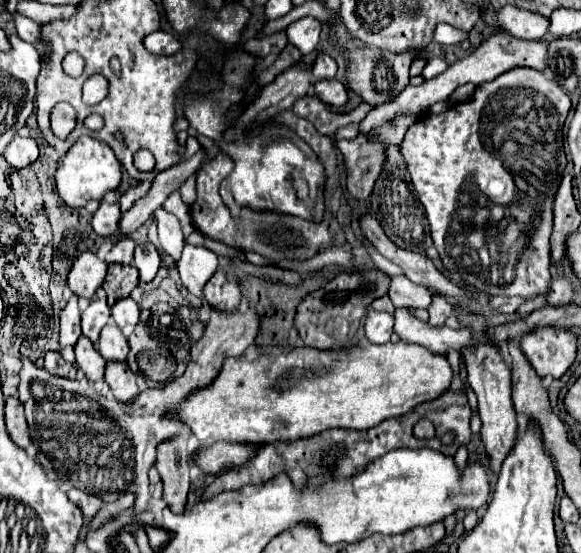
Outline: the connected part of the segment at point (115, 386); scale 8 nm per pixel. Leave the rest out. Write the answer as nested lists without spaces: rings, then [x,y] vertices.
[[[125,361],[107,363],[105,381],[111,387],[111,393],[117,401],[131,401],[139,393],[137,383],[135,383],[135,373],[129,369]]]

